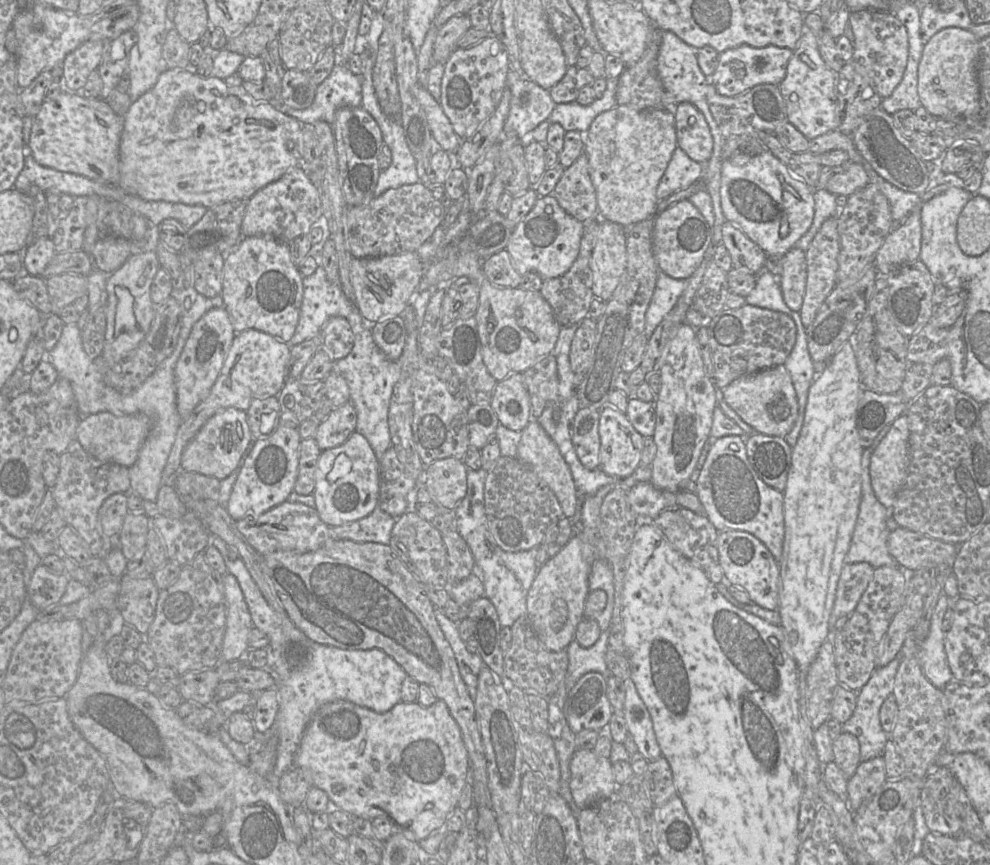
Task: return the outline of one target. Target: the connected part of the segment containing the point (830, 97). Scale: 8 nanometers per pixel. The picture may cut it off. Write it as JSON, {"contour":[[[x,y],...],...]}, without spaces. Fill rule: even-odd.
{"contour":[[[804,28],[779,89],[786,104],[787,120],[808,140],[837,129],[836,73],[823,61],[814,33]]]}

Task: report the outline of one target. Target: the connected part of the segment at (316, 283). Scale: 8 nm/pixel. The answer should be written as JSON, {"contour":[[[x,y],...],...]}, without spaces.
{"contour":[[[321,265],[310,276],[303,277],[303,298],[300,306],[299,320],[292,339],[287,343],[293,347],[305,340],[320,334],[329,319],[335,316],[344,317],[350,324],[354,336],[361,331],[371,331],[371,325],[364,320],[356,305],[344,294],[341,285],[330,282]]]}

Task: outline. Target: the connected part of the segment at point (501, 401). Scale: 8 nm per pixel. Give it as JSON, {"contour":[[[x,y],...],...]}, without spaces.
{"contour":[[[512,373],[497,382],[490,405],[501,425],[523,431],[531,420],[530,396],[523,373]]]}

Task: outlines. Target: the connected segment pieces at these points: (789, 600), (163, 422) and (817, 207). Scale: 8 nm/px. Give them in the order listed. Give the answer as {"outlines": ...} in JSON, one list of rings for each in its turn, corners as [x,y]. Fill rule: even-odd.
{"outlines":[[[[848,340],[812,382],[803,425],[791,451],[783,491],[785,535],[779,562],[778,612],[787,651],[800,673],[806,674],[819,648],[830,638],[828,621],[859,513],[864,448],[856,418],[863,389],[856,357]]],[[[197,295],[191,308],[185,312],[181,330],[172,354],[136,389],[129,393],[120,393],[106,385],[103,375],[88,357],[82,346],[82,331],[76,324],[64,324],[62,334],[54,348],[46,353],[47,359],[56,369],[58,376],[69,380],[78,405],[80,416],[99,412],[110,412],[116,416],[145,415],[150,420],[150,431],[139,451],[136,462],[129,467],[131,492],[142,500],[154,501],[162,485],[162,472],[168,461],[176,433],[182,418],[177,411],[175,366],[191,333],[194,324],[209,310],[224,307],[220,295],[208,298]]],[[[826,189],[813,190],[814,216],[810,228],[796,242],[797,247],[806,252],[814,236],[819,231],[822,223],[831,217],[837,217],[838,207],[836,205],[836,195]]]]}

